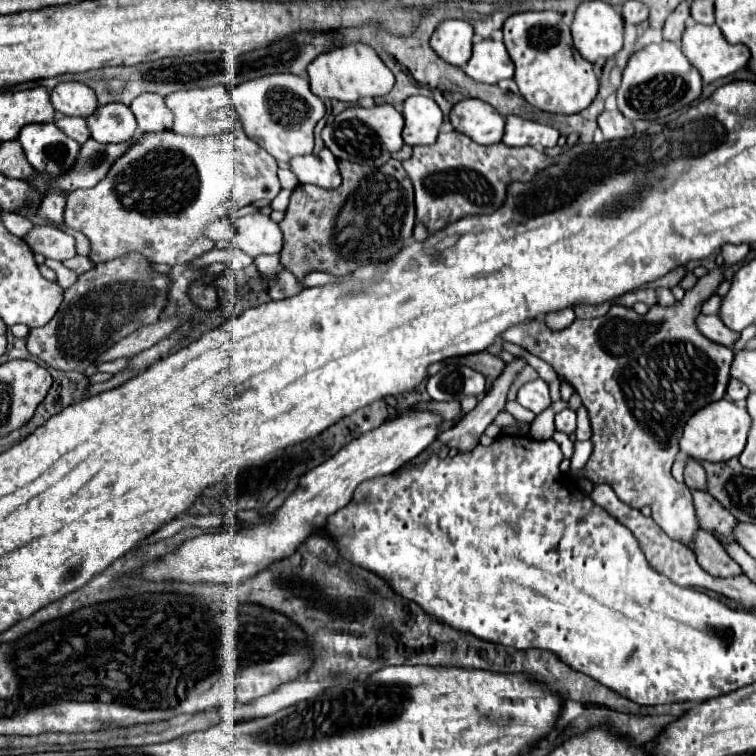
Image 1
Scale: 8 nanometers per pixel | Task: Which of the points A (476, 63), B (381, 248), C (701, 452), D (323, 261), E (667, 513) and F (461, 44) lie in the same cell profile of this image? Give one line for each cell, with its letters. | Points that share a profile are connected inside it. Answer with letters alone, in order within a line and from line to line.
A
B D
C
E
F

